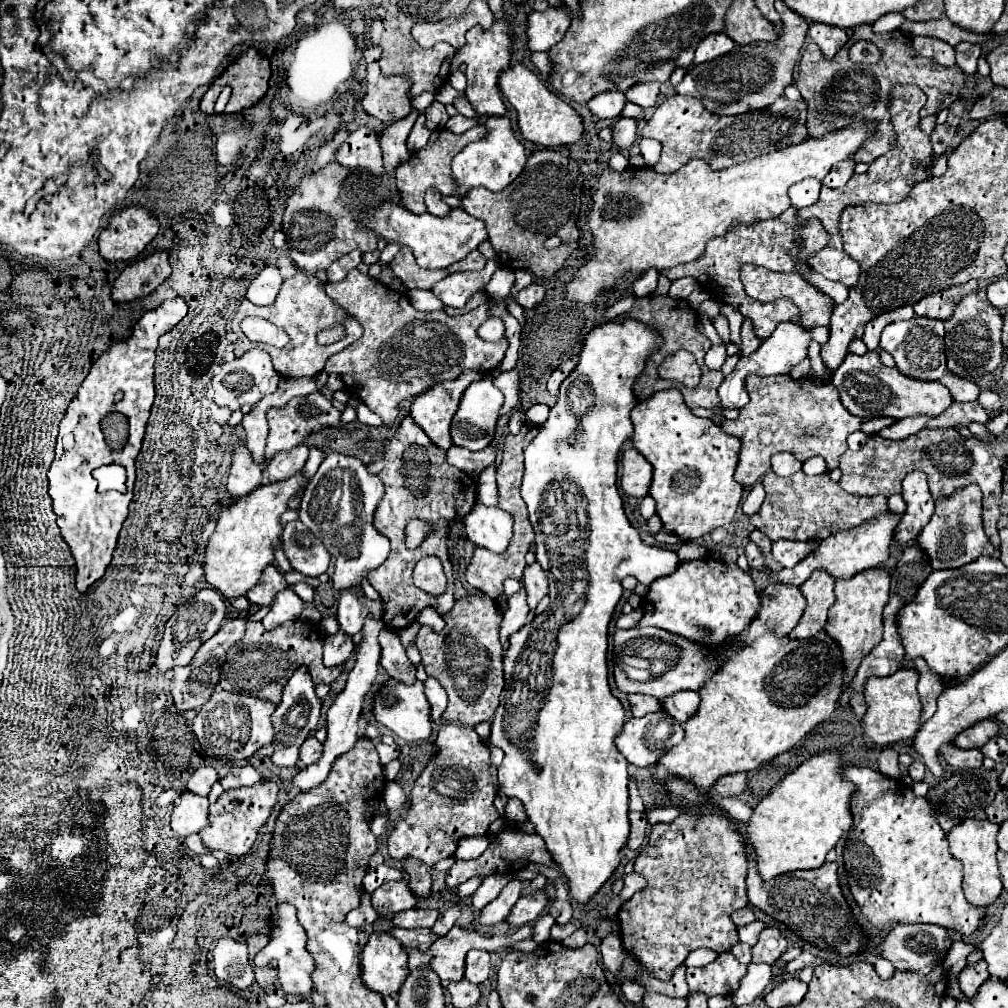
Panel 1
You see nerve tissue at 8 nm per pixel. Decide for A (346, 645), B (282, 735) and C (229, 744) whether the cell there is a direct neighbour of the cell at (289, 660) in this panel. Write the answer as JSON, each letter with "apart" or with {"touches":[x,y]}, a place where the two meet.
{"A":{"touches":[323,660]},"B":{"touches":[292,674]},"C":{"touches":[248,694]}}

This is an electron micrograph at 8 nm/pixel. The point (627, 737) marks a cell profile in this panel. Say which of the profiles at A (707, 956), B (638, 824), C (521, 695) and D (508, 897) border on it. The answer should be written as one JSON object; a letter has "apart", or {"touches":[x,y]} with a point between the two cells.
{"A":"apart","B":"apart","C":{"touches":[618,748]},"D":"apart"}

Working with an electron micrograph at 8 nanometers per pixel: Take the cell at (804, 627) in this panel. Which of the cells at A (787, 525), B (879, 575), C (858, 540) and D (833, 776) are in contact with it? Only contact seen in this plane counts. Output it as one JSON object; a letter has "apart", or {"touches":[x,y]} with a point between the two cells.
{"A":"apart","B":{"touches":[831,606]},"C":{"touches":[820,568]},"D":"apart"}

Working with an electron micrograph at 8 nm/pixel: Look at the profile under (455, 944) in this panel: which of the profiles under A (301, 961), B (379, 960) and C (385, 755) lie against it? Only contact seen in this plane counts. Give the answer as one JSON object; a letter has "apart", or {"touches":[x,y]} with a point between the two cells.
{"A":"apart","B":{"touches":[407,960]},"C":"apart"}

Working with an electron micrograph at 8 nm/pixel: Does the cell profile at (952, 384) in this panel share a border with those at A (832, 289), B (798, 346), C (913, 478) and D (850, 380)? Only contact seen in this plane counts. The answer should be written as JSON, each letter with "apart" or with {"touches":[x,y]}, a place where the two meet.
{"A":"apart","B":"apart","C":"apart","D":{"touches":[947,388]}}

